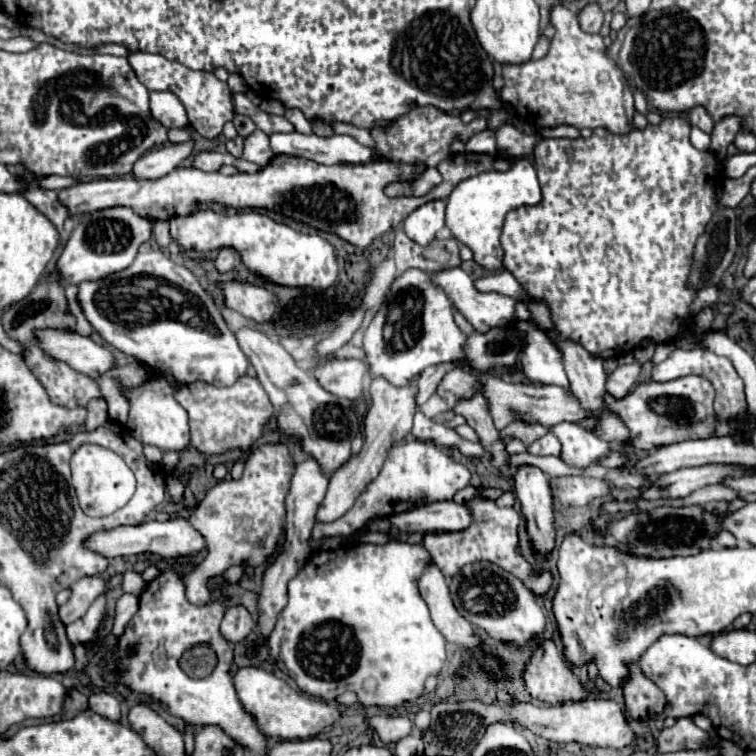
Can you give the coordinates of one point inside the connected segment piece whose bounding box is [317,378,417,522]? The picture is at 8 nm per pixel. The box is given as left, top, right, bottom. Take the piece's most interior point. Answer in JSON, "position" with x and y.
{"position":[389,419]}

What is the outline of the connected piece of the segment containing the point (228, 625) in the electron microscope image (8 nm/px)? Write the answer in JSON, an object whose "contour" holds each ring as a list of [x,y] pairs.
{"contour":[[[231,606],[225,612],[225,618],[221,622],[221,634],[229,642],[245,642],[251,630],[255,628],[255,622],[245,606]]]}

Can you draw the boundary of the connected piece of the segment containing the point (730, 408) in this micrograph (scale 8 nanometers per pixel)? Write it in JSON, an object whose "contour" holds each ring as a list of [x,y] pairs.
{"contour":[[[697,348],[697,350],[689,350],[689,352],[687,350],[675,350],[667,360],[653,366],[651,378],[657,380],[657,382],[667,382],[667,380],[681,378],[685,374],[703,376],[715,386],[715,392],[717,392],[715,412],[717,412],[717,418],[733,418],[733,416],[739,416],[741,412],[745,412],[747,402],[745,402],[745,392],[743,392],[743,380],[735,372],[731,360],[727,360],[723,356],[717,356],[717,354],[713,354],[713,352],[705,350],[705,348]]]}

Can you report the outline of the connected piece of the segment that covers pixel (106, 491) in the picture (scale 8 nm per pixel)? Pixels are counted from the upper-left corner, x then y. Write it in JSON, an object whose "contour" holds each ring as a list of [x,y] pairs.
{"contour":[[[99,444],[79,446],[71,456],[71,472],[79,506],[87,516],[109,516],[123,508],[135,494],[135,476],[131,468],[119,454]]]}

